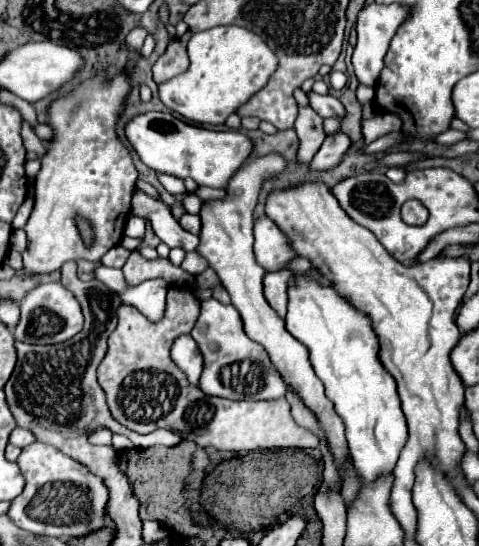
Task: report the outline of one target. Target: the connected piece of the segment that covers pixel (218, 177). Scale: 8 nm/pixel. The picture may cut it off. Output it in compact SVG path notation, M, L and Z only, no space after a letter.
M144 112L128 120L124 126L126 138L132 148L138 152L140 160L164 174L172 174L176 178L192 178L200 186L210 188L226 188L230 176L242 166L242 162L250 156L252 144L250 140L234 130L214 132L196 128L170 112Z

